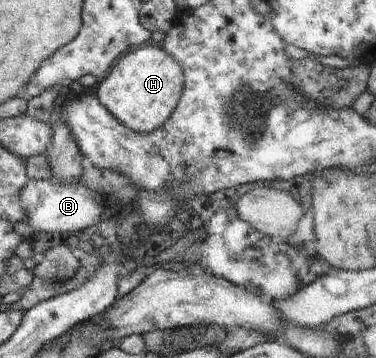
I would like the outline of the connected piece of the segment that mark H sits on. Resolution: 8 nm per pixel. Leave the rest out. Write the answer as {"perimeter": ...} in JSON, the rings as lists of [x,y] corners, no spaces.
{"perimeter":[[[139,46],[117,59],[98,84],[98,100],[117,121],[133,131],[149,133],[163,126],[177,107],[184,90],[184,73],[179,62],[163,48]]]}

